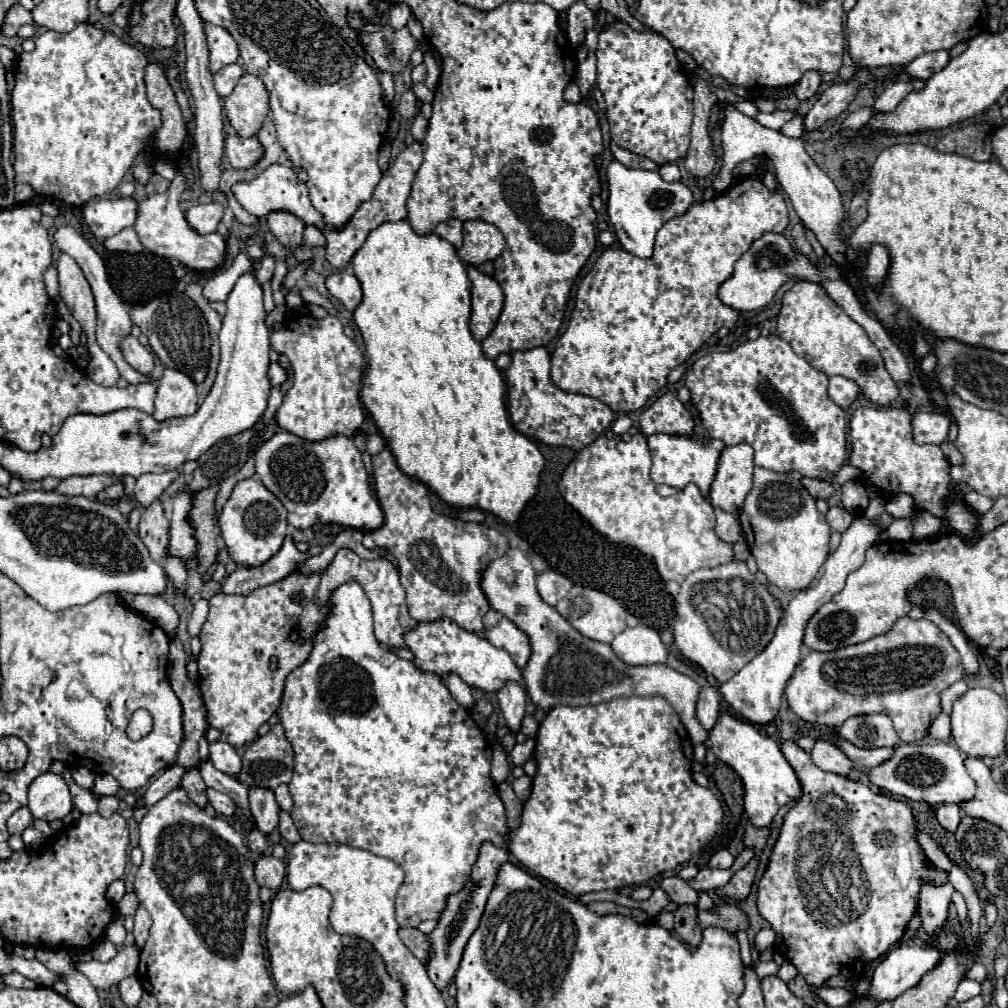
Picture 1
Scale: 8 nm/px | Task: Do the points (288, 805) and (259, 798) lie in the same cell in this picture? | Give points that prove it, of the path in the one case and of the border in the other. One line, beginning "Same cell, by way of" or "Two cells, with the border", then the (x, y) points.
Two cells, with the border (274, 791), (276, 802), (278, 803), (278, 806), (281, 809)

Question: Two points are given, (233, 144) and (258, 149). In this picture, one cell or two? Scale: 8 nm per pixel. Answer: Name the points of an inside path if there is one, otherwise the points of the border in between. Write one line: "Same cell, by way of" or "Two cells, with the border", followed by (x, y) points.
Same cell, by way of (246, 157)

